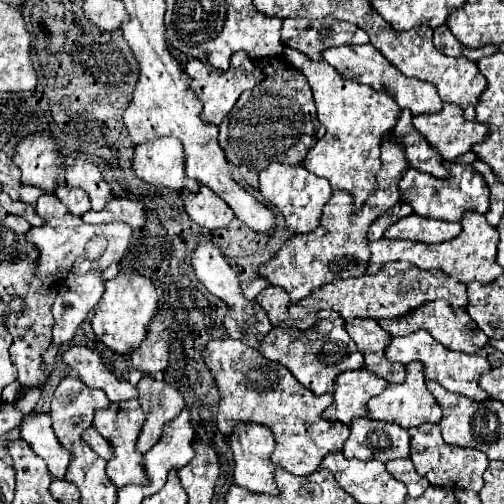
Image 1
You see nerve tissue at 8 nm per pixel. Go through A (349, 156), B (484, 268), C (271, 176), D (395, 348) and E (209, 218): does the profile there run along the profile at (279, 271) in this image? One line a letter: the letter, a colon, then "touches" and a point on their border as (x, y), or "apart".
A: touches (375, 179)
B: touches (369, 257)
C: touches (319, 220)
D: apart
E: apart

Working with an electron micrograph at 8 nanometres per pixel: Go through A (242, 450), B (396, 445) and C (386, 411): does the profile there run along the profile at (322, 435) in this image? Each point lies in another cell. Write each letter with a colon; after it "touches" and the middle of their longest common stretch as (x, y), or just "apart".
A: touches (268, 428)
B: touches (346, 438)
C: apart

